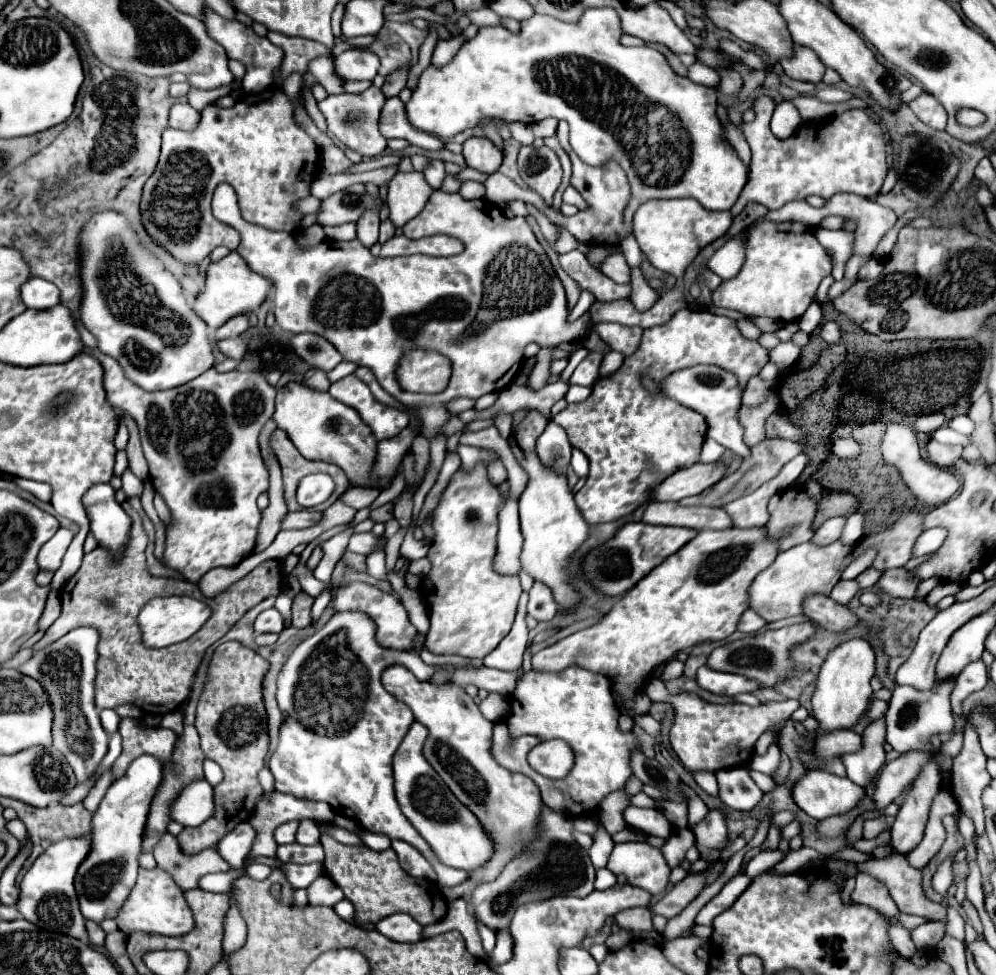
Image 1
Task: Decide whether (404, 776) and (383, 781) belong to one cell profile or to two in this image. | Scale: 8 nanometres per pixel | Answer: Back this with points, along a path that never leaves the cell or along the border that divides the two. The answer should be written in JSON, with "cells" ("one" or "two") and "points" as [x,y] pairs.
{"cells":"two","points":[[414,723],[394,754],[392,766],[395,799],[401,808],[401,813],[417,830]]}

